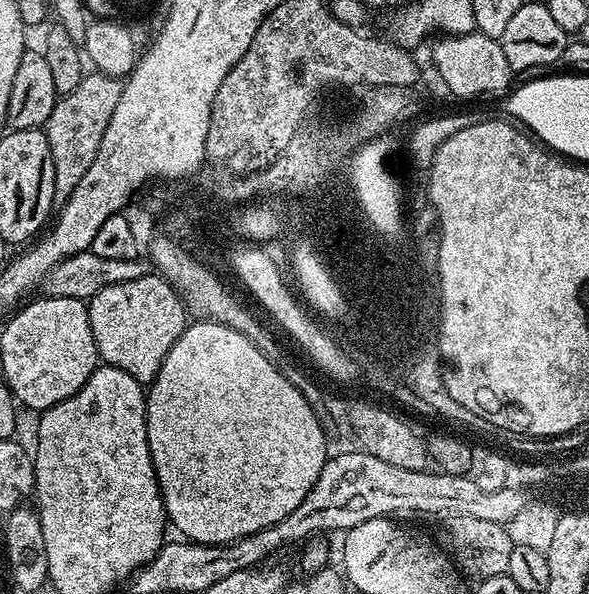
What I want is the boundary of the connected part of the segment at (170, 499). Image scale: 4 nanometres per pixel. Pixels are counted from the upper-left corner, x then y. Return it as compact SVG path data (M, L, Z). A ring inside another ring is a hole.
M196 319L188 323L181 338L173 342L173 350L165 354L165 362L161 362L161 370L157 378L151 381L146 397L147 445L151 451L157 482L163 495L163 505L174 531L176 528L180 532L178 535L188 541L195 541L198 544L231 544L235 540L257 534L258 531L281 522L301 505L329 457L328 433L317 418L317 414L309 406L303 392L297 390L297 386L293 386L293 382L289 382L289 378L285 378L285 374L281 374L277 366L273 366L273 362L269 362L269 358L265 358L265 354L257 350L257 346L253 346L253 342L249 342L249 338L245 338L245 334L224 324L218 324L215 320Z

